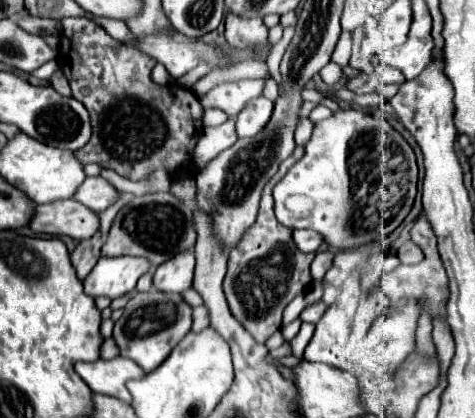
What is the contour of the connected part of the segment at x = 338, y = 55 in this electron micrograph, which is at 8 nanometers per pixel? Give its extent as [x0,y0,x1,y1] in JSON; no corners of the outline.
[331,31,351,67]

